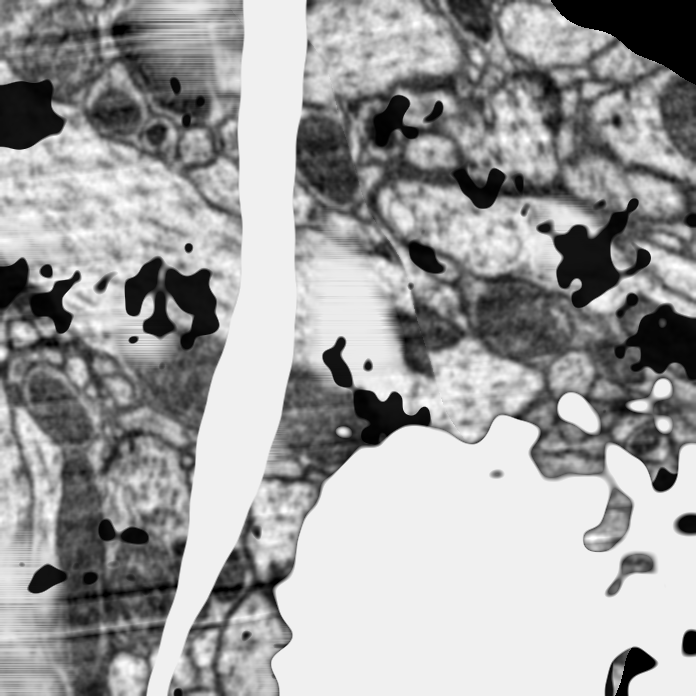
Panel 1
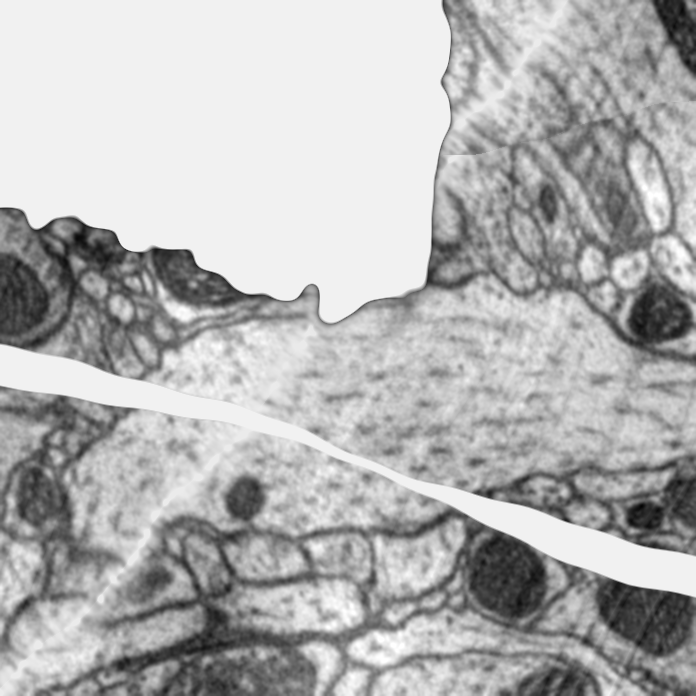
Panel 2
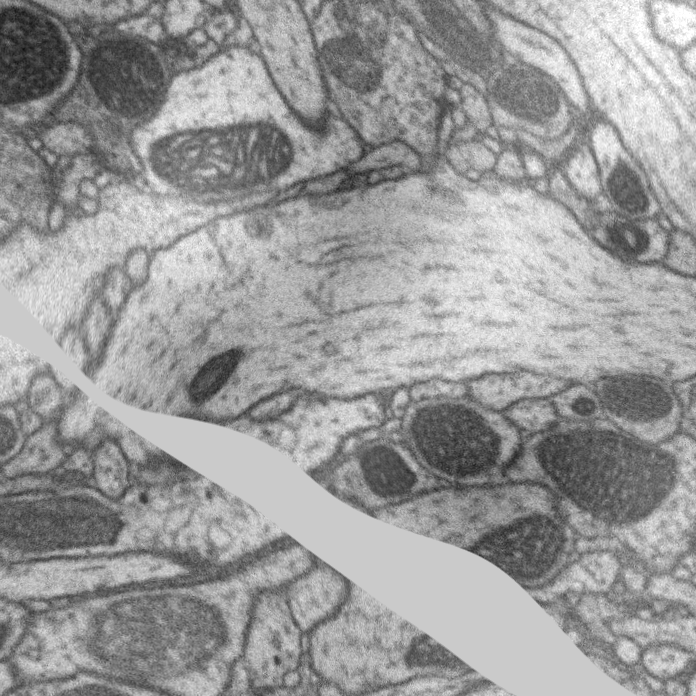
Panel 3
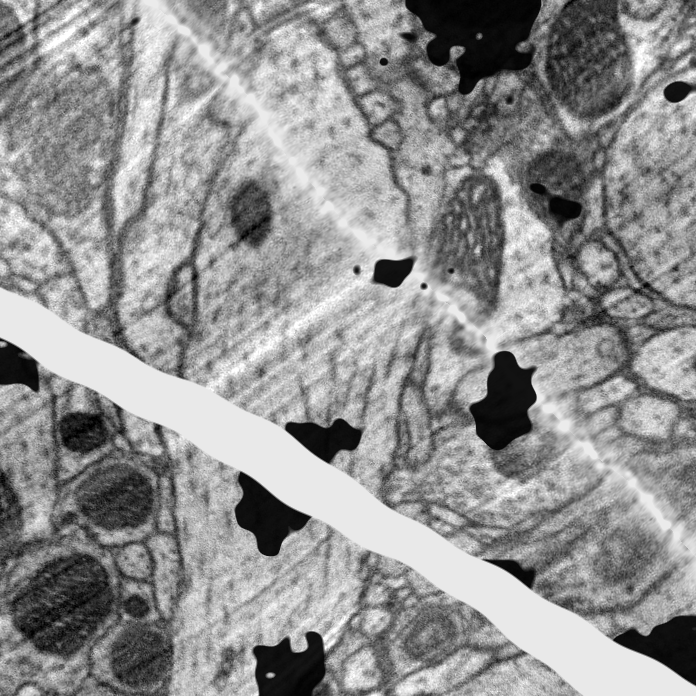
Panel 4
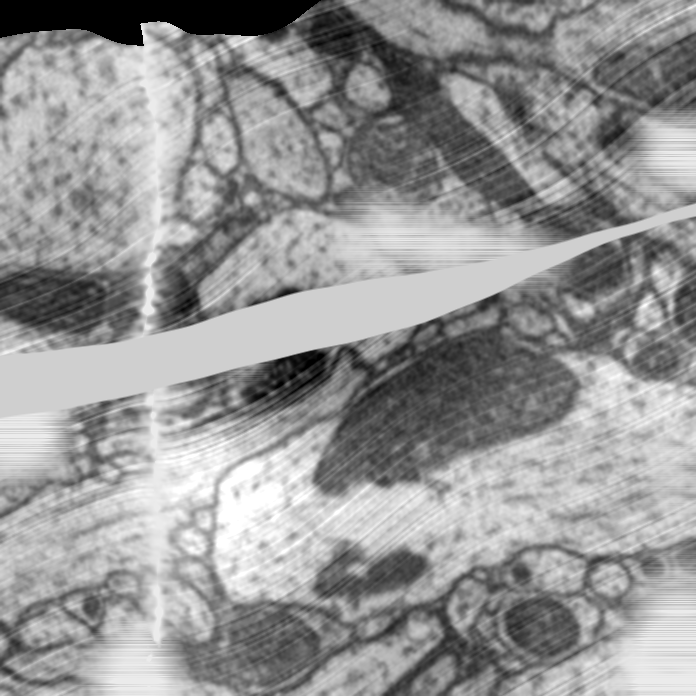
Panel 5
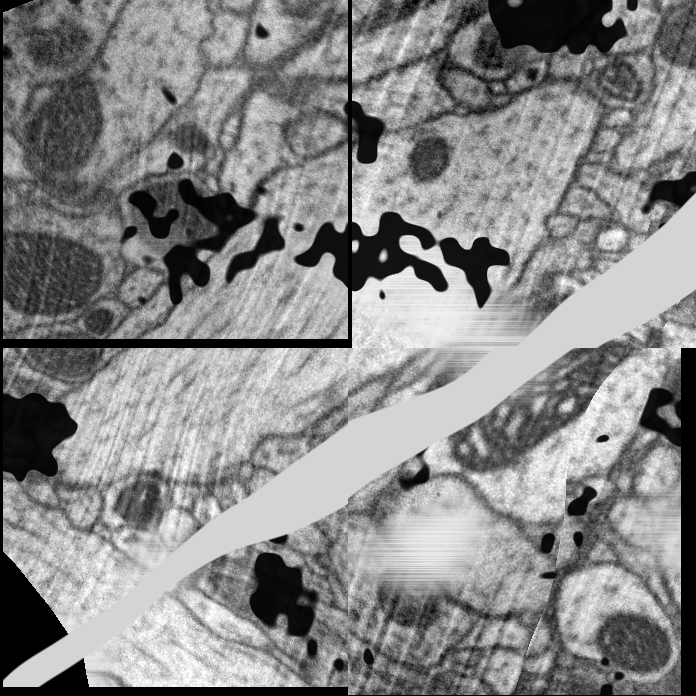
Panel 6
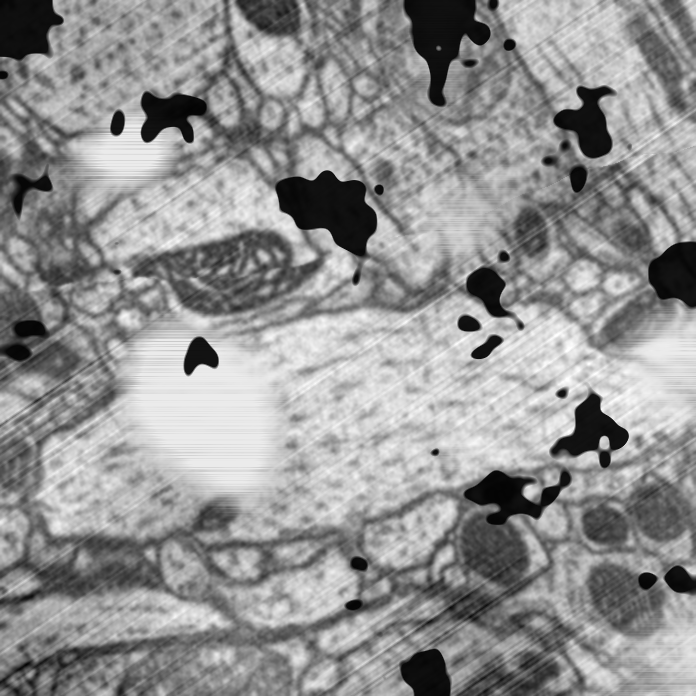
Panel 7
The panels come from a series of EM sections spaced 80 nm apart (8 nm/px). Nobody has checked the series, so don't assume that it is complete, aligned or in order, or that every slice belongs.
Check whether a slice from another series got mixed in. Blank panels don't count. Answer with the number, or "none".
none

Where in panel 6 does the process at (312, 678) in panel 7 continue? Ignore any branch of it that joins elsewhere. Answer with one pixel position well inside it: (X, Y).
(230, 29)

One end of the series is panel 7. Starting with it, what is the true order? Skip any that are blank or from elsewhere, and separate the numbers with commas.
7, 2, 6, 4, 3, 1, 5

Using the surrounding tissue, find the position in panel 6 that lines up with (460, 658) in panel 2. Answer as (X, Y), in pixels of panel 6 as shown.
(164, 120)

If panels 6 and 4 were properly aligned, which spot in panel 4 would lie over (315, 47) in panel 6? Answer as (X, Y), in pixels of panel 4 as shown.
(116, 222)

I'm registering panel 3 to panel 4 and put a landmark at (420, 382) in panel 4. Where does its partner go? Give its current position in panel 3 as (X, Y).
(319, 181)

